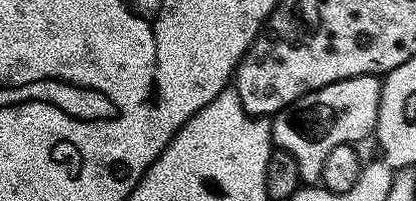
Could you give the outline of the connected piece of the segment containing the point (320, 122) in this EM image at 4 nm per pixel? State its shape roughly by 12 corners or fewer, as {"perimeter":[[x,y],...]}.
{"perimeter":[[381,80],[331,82],[272,117],[273,143],[320,185],[335,146],[374,135]]}

